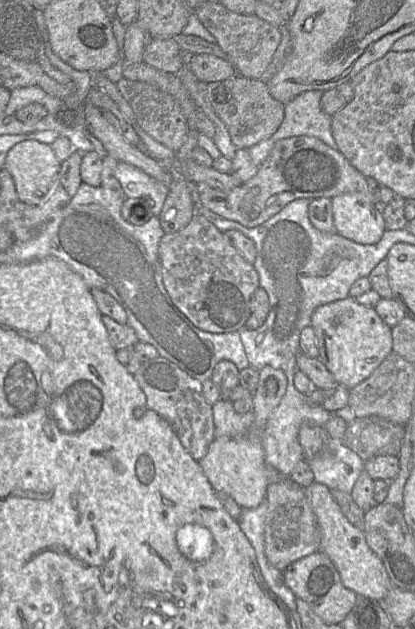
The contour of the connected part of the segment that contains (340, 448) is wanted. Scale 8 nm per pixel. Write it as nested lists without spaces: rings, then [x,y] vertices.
[[[328,439],[325,448],[312,459],[306,460],[313,472],[314,482],[331,489],[350,493],[364,469],[364,461],[342,440]]]

